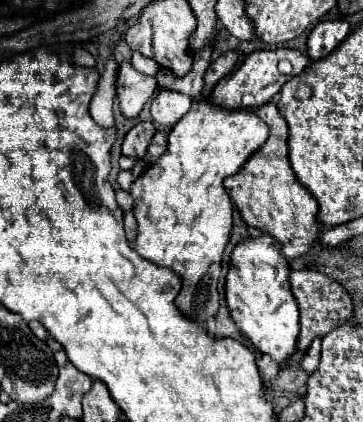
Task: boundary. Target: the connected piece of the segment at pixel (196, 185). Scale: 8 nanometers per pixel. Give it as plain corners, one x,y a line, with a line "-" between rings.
204,48
198,54
194,54
192,68
182,78
174,78
174,74
162,74
162,72
156,74
156,80
162,88
178,90
186,96
196,98
198,102
172,128
172,132
168,136
168,150
154,164
150,164
148,170
142,176
138,176
130,188
130,194
134,198
132,214
138,224
138,236
136,236
136,242
132,244
132,248
148,262
154,262
156,266
178,272
178,276
182,278
182,290
176,298
176,306
186,318
190,318
192,322
198,322
198,324
206,324
208,318
214,318
218,314
220,296
218,296
216,286
218,286
218,278
220,278
222,252
228,244
228,236
230,236
230,228
232,228
232,202
222,186
222,180
226,176
236,174
242,168
242,164
248,160
248,156
254,150
258,150
264,144
264,140
268,138
268,126
252,110
230,112
230,110
210,106
202,98
202,90
204,90
202,72
206,72
208,64
210,64
210,48

